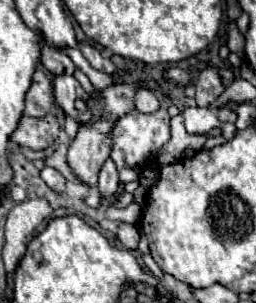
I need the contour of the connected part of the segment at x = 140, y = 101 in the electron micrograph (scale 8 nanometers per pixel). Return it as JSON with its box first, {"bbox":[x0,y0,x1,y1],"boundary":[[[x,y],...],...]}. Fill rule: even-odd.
{"bbox":[134,87,160,113],"boundary":[[[144,87],[136,91],[136,99],[134,101],[136,101],[136,109],[142,111],[142,113],[152,113],[154,109],[160,107],[156,95],[150,89],[144,89]]]}

